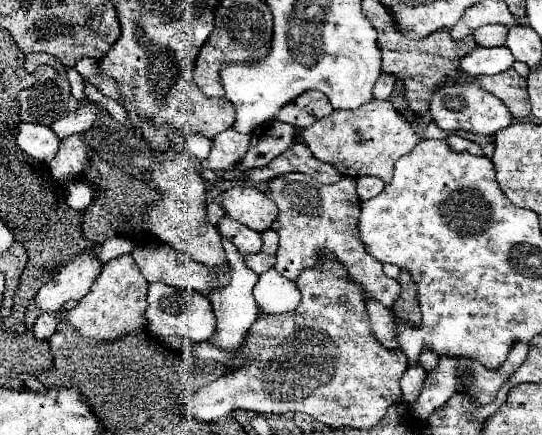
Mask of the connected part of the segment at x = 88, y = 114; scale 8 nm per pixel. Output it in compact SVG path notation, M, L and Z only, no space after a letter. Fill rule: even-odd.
M85 104L79 110L55 120L49 128L57 134L57 138L67 138L71 134L81 134L87 132L89 128L93 128L93 124L101 118L101 110L97 104Z

